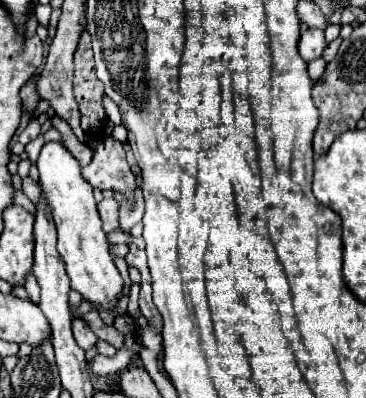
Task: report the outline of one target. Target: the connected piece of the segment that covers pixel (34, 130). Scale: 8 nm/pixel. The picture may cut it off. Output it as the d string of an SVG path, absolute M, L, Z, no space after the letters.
M34 119L34 121L30 121L28 123L28 127L20 133L20 137L18 137L18 141L22 143L22 145L26 145L28 141L32 141L34 137L38 137L40 135L40 125L38 125L38 121Z

